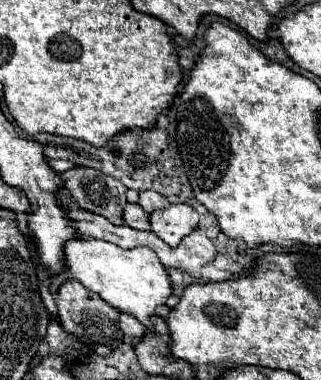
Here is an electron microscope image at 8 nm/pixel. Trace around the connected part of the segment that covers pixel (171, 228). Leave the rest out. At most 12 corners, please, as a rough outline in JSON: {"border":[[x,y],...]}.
{"border":[[184,203],[150,213],[150,229],[168,245],[198,227]]}

